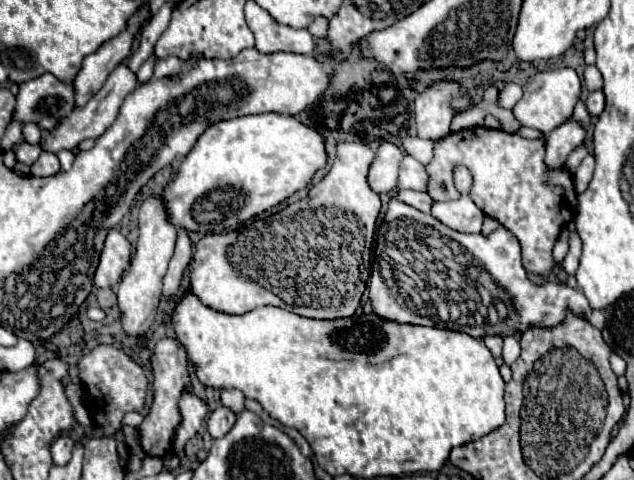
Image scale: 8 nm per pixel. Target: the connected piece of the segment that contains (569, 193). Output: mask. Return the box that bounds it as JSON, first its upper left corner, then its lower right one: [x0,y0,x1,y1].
[426,127,576,275]

